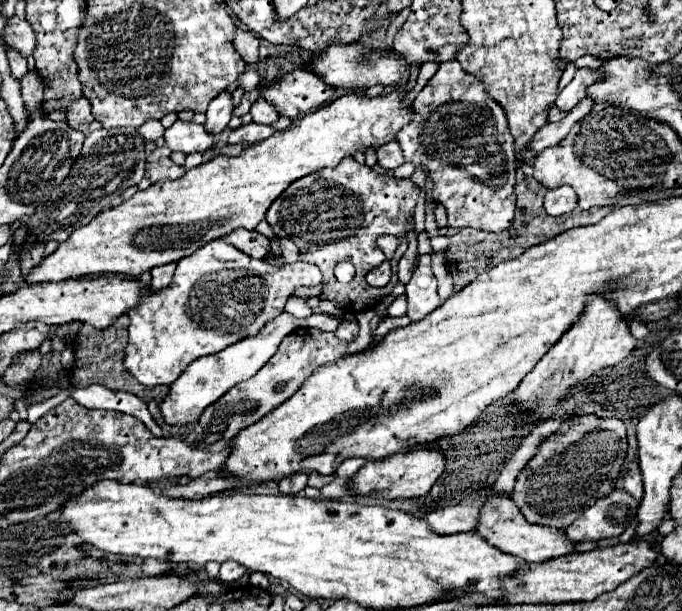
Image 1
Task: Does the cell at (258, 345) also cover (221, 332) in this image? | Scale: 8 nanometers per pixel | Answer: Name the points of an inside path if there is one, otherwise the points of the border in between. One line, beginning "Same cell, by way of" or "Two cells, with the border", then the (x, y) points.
Two cells, with the border (207, 356), (223, 351), (226, 347), (232, 346), (242, 339), (259, 334), (260, 329), (272, 321)

